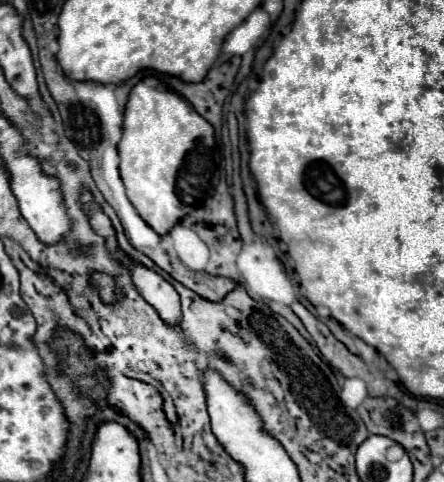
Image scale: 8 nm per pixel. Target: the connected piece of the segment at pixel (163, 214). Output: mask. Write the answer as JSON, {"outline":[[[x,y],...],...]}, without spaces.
{"outline":[[[154,75],[140,79],[130,91],[118,155],[126,195],[158,235],[168,233],[184,215],[200,207],[214,193],[220,179],[214,127],[196,113],[190,101],[168,89]]]}

